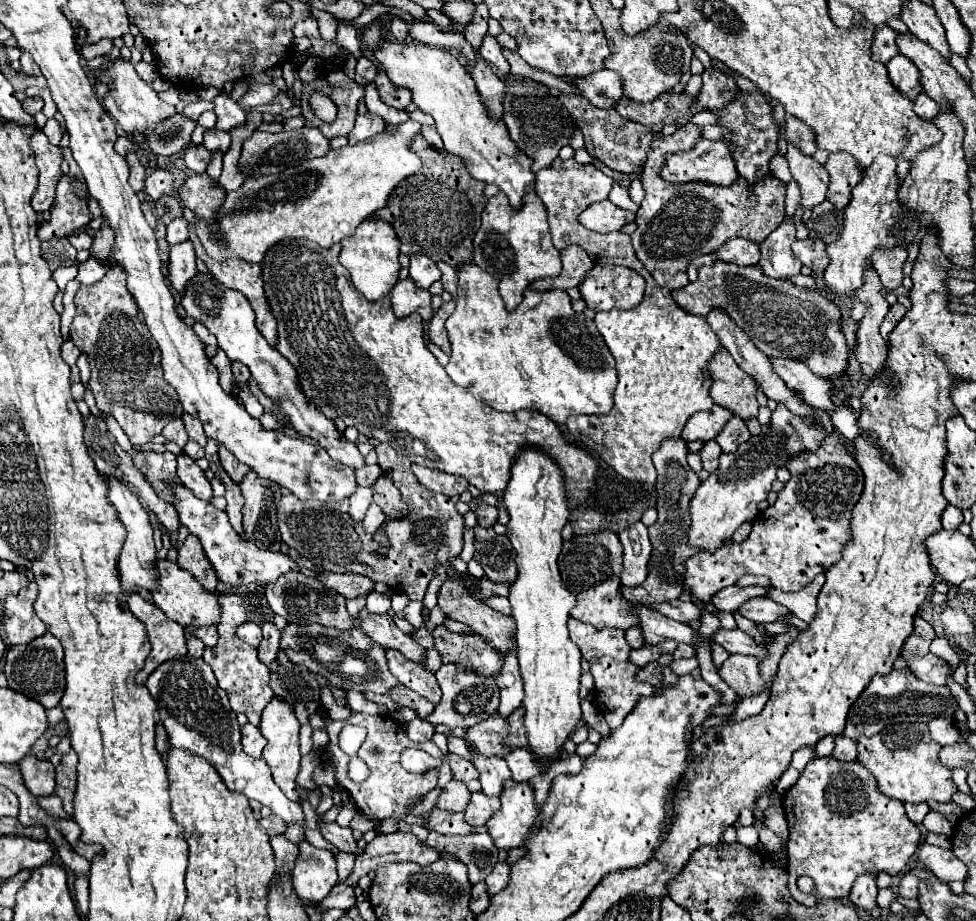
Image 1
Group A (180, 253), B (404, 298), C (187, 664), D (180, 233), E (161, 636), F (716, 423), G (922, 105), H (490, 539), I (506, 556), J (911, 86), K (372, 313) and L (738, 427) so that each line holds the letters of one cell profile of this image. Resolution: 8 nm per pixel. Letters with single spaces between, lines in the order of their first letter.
A
B
C
D
E
F
G
H I
J
K
L

